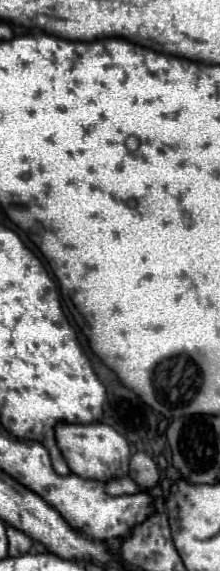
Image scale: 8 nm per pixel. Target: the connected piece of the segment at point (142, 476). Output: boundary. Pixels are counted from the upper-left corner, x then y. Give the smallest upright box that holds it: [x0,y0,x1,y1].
[128,452,158,488]

